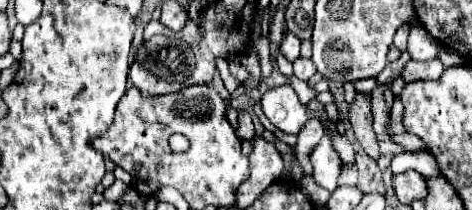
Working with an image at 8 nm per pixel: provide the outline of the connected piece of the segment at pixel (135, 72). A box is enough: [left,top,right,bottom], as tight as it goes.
[128,62,184,98]

